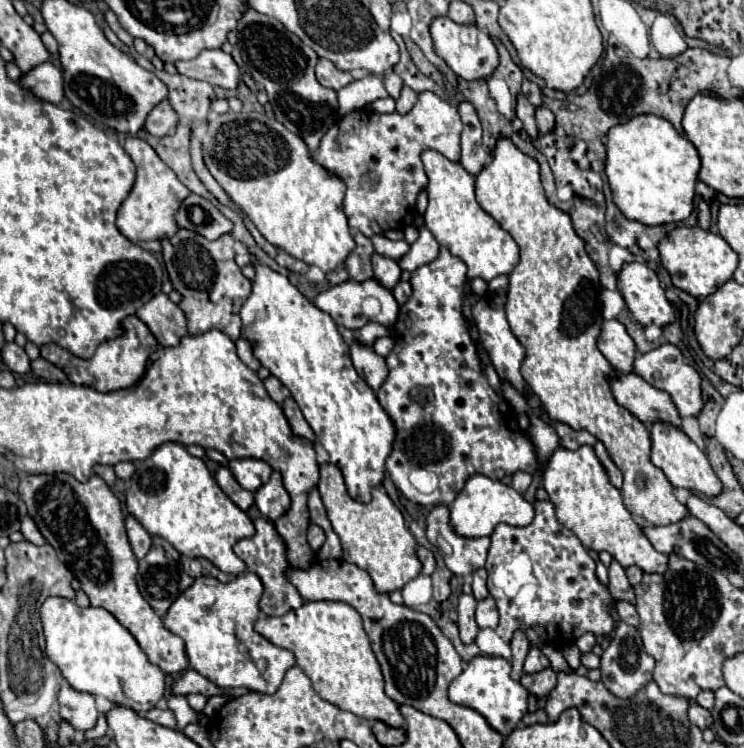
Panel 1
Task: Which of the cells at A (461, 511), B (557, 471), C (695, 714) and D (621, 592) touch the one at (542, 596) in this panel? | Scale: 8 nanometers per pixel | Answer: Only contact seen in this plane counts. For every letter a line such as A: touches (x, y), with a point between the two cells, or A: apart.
A: touches (515, 525)
B: touches (564, 526)
C: apart
D: touches (610, 594)

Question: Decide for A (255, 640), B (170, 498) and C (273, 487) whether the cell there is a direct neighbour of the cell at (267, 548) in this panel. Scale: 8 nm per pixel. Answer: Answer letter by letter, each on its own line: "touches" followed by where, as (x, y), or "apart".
A: touches (262, 587)
B: touches (239, 541)
C: touches (268, 519)

